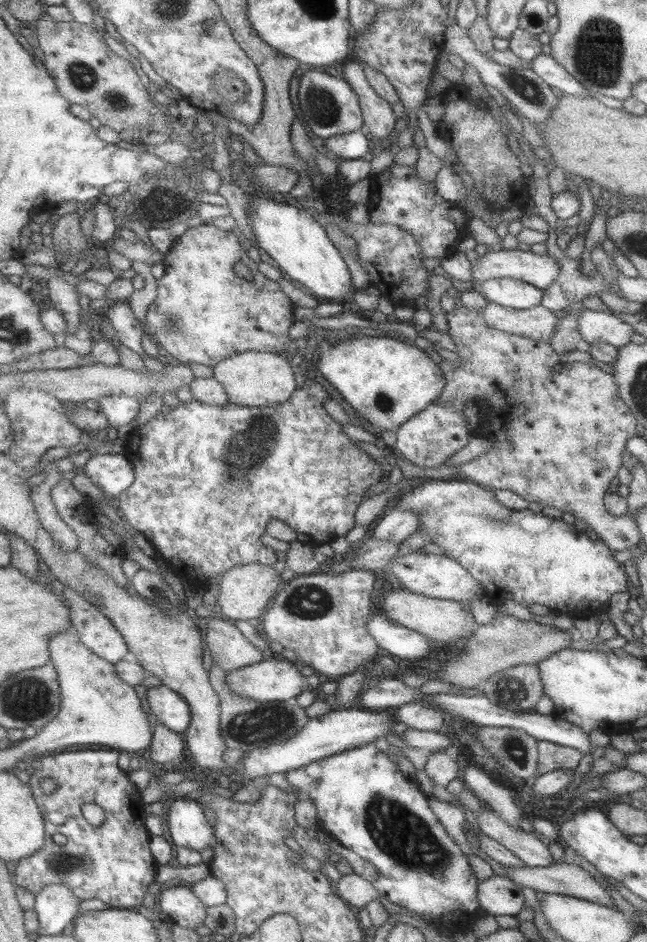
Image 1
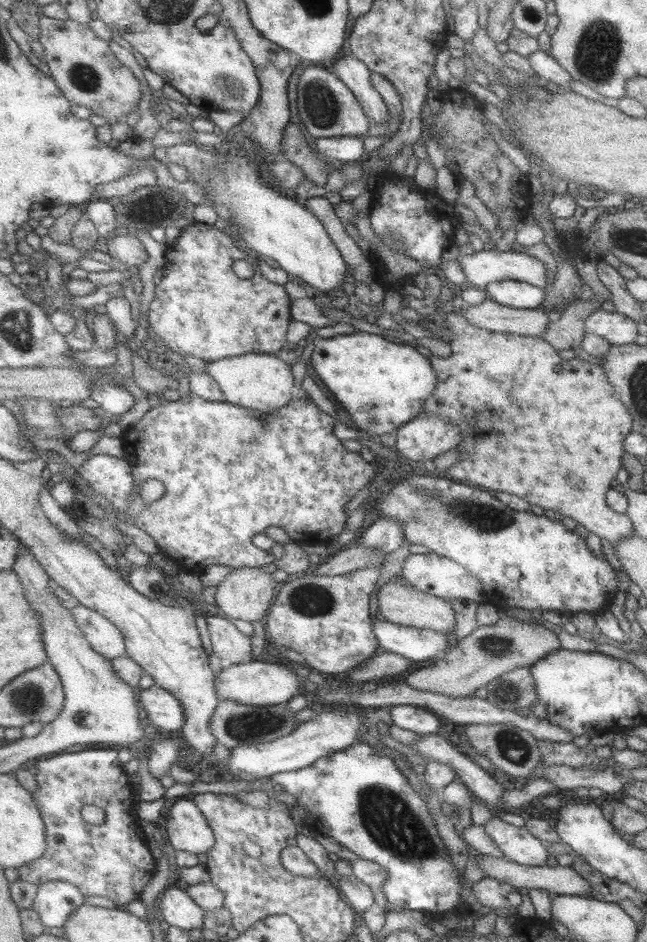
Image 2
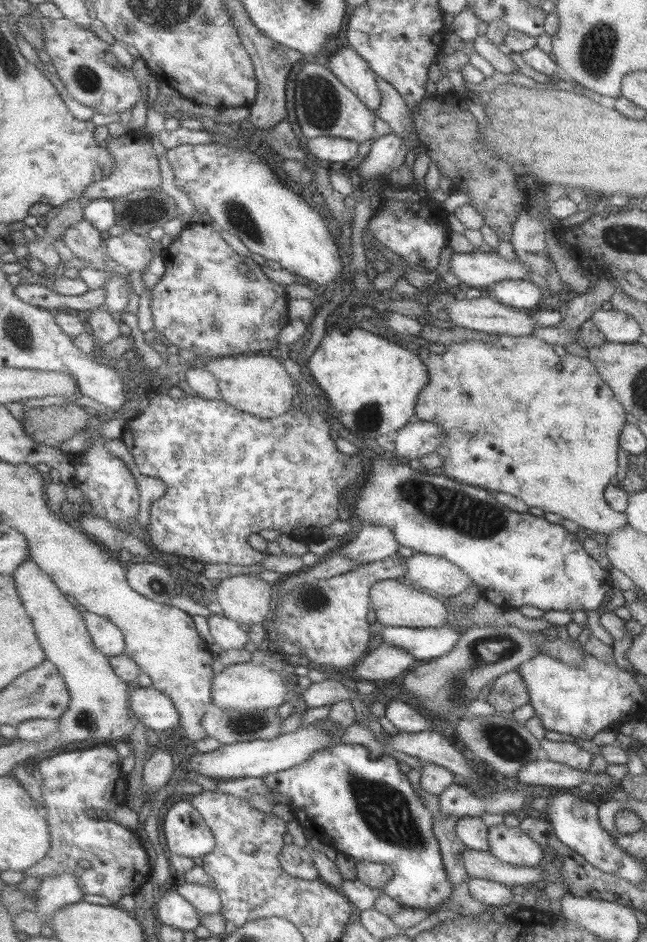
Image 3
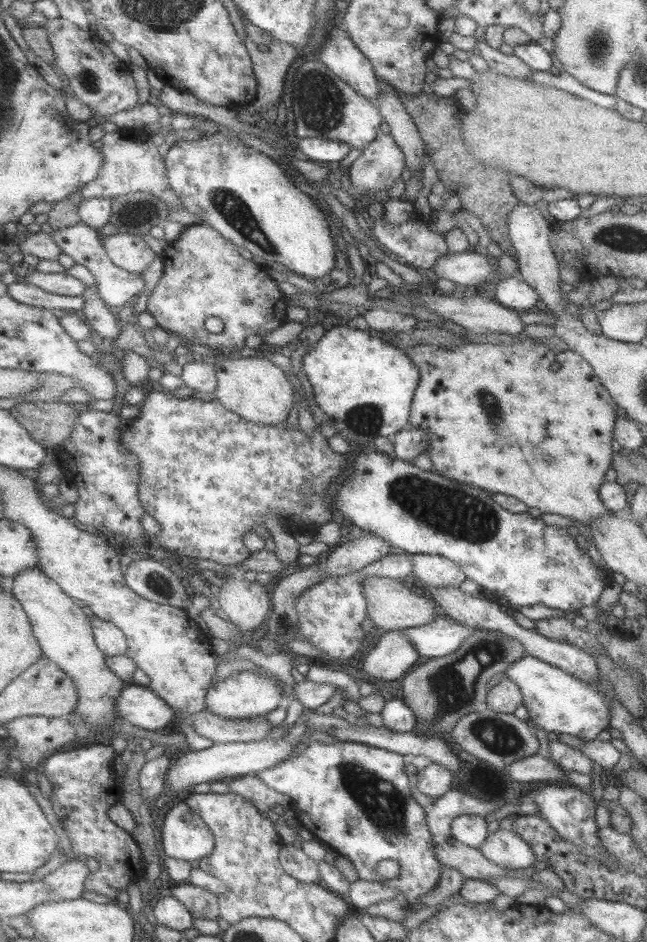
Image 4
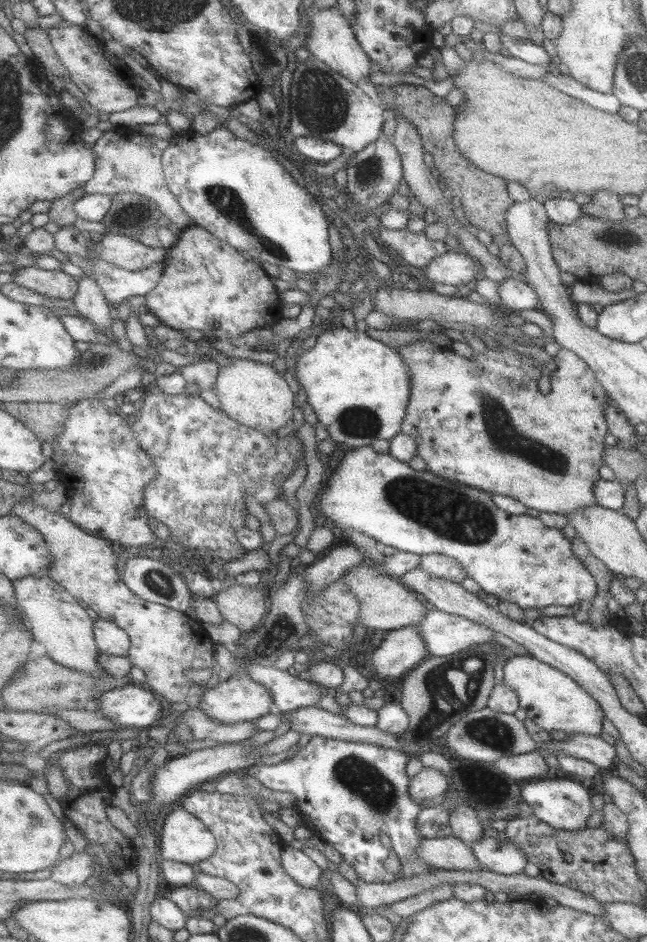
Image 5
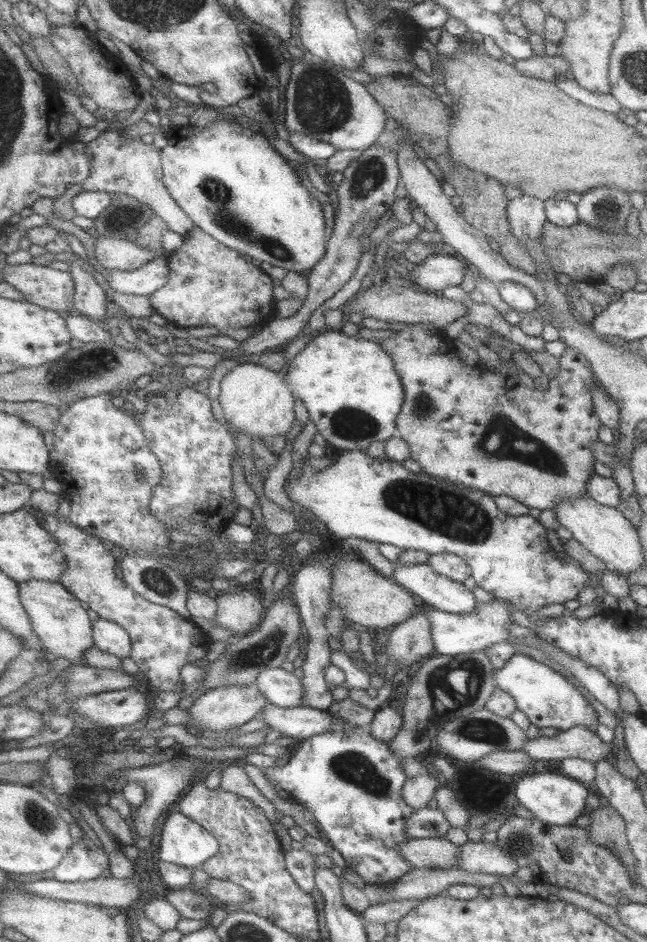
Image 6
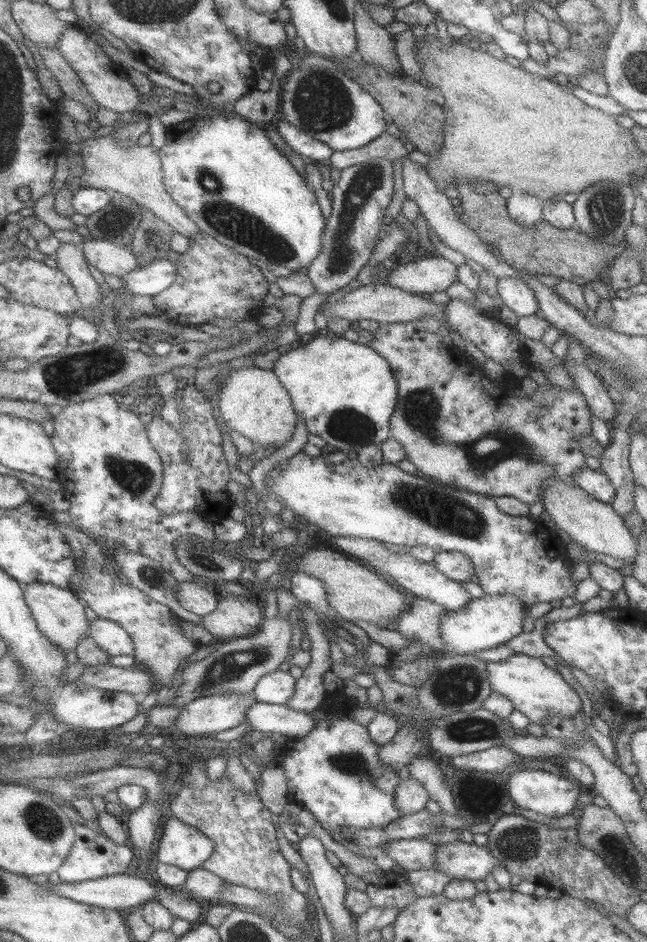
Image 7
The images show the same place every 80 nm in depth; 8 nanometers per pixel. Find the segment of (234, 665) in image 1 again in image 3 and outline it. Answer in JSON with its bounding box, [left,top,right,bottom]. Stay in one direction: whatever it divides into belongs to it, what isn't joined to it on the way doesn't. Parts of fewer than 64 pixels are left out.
[207,613,251,652]

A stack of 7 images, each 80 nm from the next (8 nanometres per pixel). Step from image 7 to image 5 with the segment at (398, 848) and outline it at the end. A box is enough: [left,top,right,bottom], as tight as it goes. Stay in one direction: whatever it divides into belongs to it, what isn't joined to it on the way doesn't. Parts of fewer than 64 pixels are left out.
[416,836,485,870]

